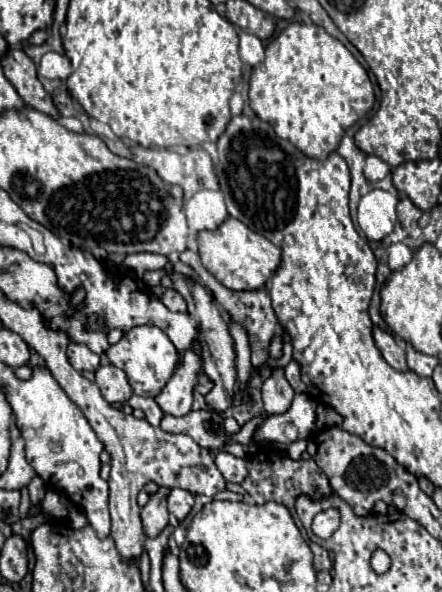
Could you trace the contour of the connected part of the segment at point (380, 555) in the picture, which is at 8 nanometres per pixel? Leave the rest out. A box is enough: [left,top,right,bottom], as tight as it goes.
[370,549,391,574]

